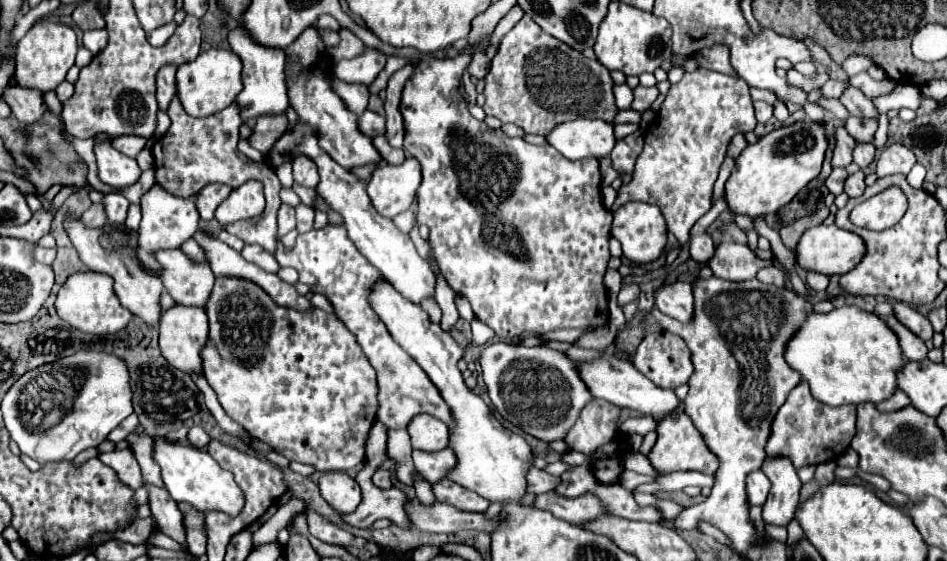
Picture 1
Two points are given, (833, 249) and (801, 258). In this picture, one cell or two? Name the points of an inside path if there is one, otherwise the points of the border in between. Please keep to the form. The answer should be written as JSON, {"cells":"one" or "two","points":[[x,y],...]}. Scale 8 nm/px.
{"cells":"one","points":[[817,251]]}

